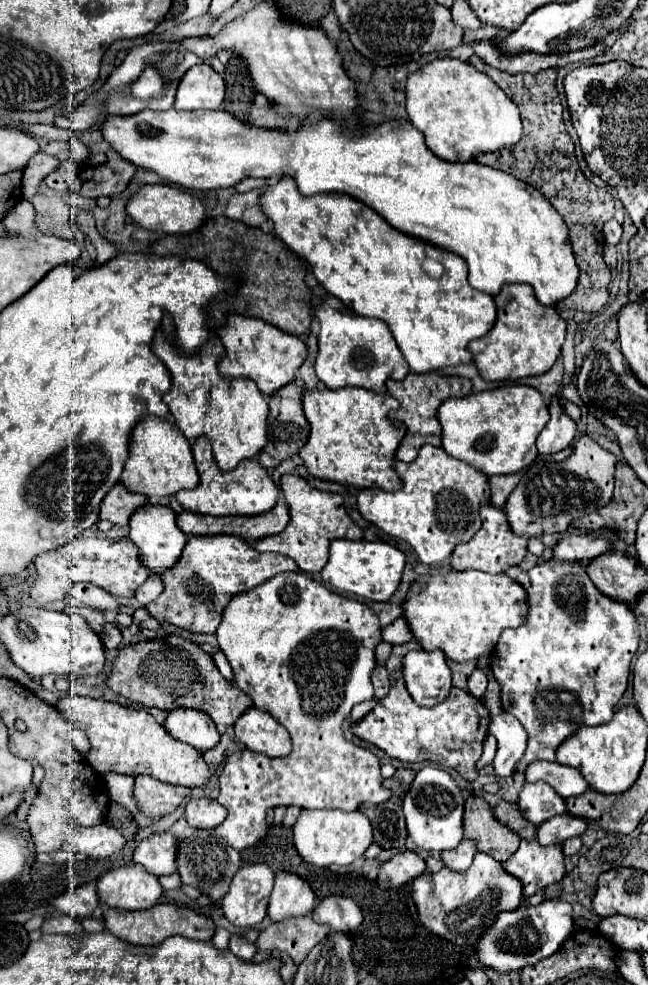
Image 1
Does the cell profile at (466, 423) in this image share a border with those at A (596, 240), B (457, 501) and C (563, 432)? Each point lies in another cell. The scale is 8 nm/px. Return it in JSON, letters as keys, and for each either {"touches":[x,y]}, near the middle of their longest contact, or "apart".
{"A":"apart","B":{"touches":[464,462]},"C":{"touches":[543,428]}}

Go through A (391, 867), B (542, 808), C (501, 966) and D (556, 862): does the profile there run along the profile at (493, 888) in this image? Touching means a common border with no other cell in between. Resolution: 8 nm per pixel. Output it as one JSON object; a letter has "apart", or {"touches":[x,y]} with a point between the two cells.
{"A":{"touches":[418,876]},"B":"apart","C":{"touches":[495,921]},"D":{"touches":[514,876]}}

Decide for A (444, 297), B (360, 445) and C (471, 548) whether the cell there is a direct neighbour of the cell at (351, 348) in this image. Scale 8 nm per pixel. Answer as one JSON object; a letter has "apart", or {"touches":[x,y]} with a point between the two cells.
{"A":{"touches":[379,320]},"B":{"touches":[351,386]},"C":"apart"}

